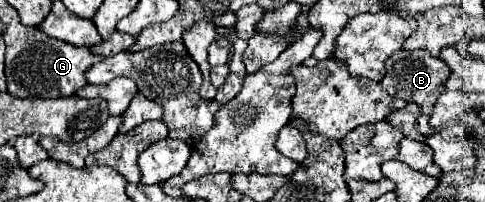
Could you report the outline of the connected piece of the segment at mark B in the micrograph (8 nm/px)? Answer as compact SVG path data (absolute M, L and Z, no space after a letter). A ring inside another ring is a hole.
M400 49L400 51L392 53L386 59L386 75L382 79L382 87L384 87L384 91L388 95L394 95L398 99L416 103L420 107L420 117L416 119L416 129L422 135L432 135L434 129L428 125L428 117L430 117L430 113L434 109L434 103L436 103L438 95L446 89L444 85L446 85L448 75L450 75L450 69L446 67L446 63L442 63L442 59L432 57L426 51L406 51L406 49Z

